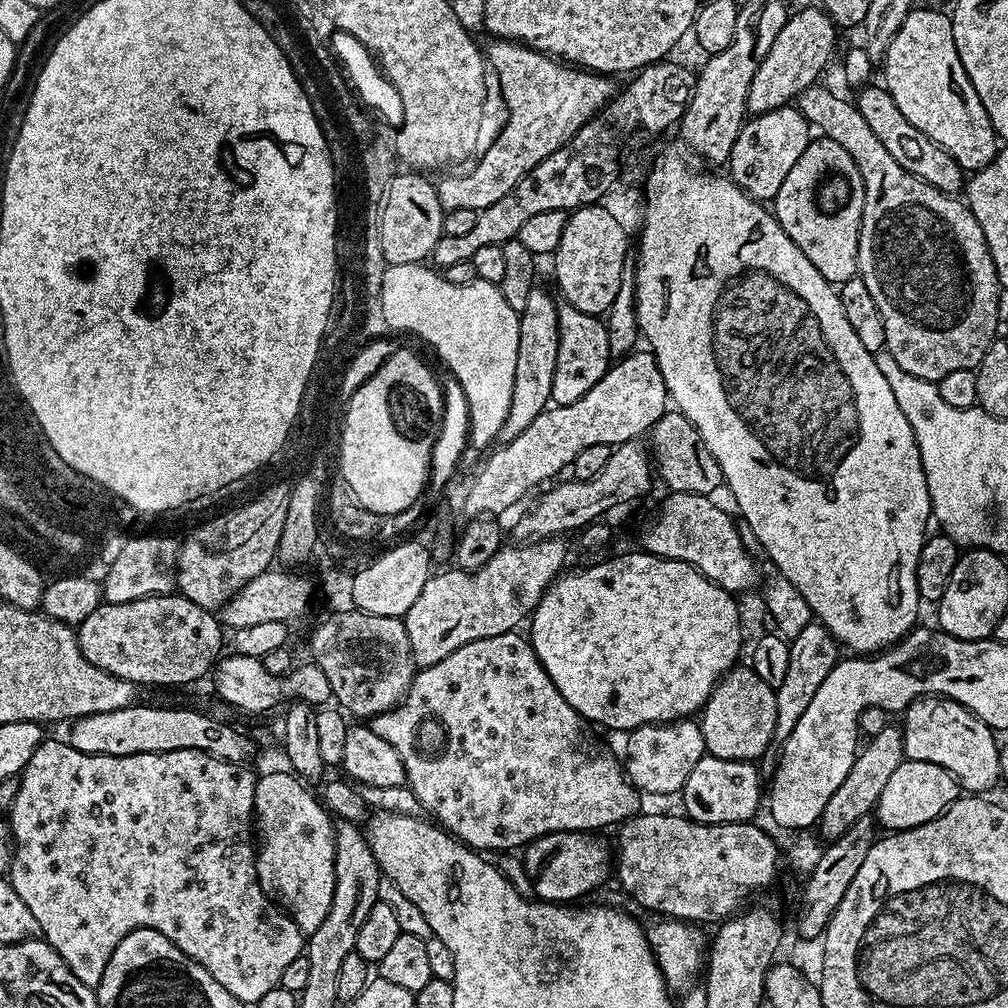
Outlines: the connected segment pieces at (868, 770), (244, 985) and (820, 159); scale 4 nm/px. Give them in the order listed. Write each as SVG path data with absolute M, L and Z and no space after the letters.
M899 727L883 728L867 743L865 748L863 745L857 751L854 766L850 770L850 774L846 774L846 782L842 782L842 786L838 786L838 790L834 790L830 802L826 802L826 810L820 815L818 828L821 828L828 838L846 834L846 830L850 830L850 826L854 826L854 822L858 822L858 818L869 815L875 809L886 782L890 782L894 770L898 770L898 766L906 758L904 755L904 734Z
M45 739L44 743L38 746L38 750L34 750L30 762L20 776L18 798L12 803L10 813L14 841L10 879L22 902L30 906L30 914L38 918L40 936L63 958L74 978L95 990L106 970L106 962L110 962L110 954L114 954L122 938L139 928L153 928L166 934L166 938L170 938L170 942L174 942L178 950L194 958L194 962L206 966L206 970L214 974L214 979L220 985L226 986L226 990L230 990L230 994L234 994L234 998L241 1000L245 1006L255 1006L262 994L280 987L282 970L286 970L287 964L294 962L294 958L298 958L305 951L306 936L292 921L291 916L281 910L272 897L264 893L258 882L257 849L254 847L257 777L252 776L251 767L219 760L199 748L143 752L133 756L100 756L86 754L63 739L60 740Z
M823 138L813 139L806 146L802 158L794 162L790 174L786 174L786 182L782 182L782 190L778 190L774 201L774 215L782 230L814 262L818 274L826 278L829 284L839 286L857 275L858 238L860 237L860 223L864 209L864 183L862 174L858 174L858 166L842 146L833 140Z

